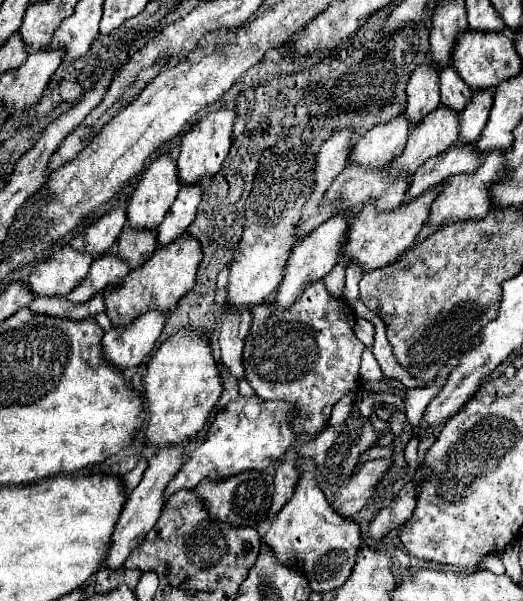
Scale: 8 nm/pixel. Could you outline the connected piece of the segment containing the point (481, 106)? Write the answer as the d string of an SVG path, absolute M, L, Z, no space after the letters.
M489 88L487 90L473 90L471 102L461 112L461 132L459 132L461 144L477 142L481 130L487 124L489 110L493 106L493 92L495 90L489 90Z

